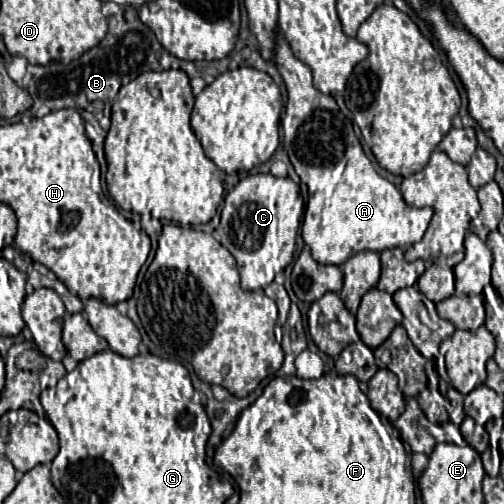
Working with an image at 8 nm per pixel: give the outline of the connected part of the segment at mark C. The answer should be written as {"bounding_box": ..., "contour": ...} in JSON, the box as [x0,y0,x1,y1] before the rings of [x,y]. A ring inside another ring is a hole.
{"bounding_box":[217,174,305,292],"contour":[[[251,174],[243,178],[225,198],[221,210],[221,224],[217,228],[219,242],[235,256],[241,288],[247,292],[267,288],[277,272],[293,260],[295,240],[305,212],[305,202],[299,186],[291,178],[277,178],[273,174]]]}

